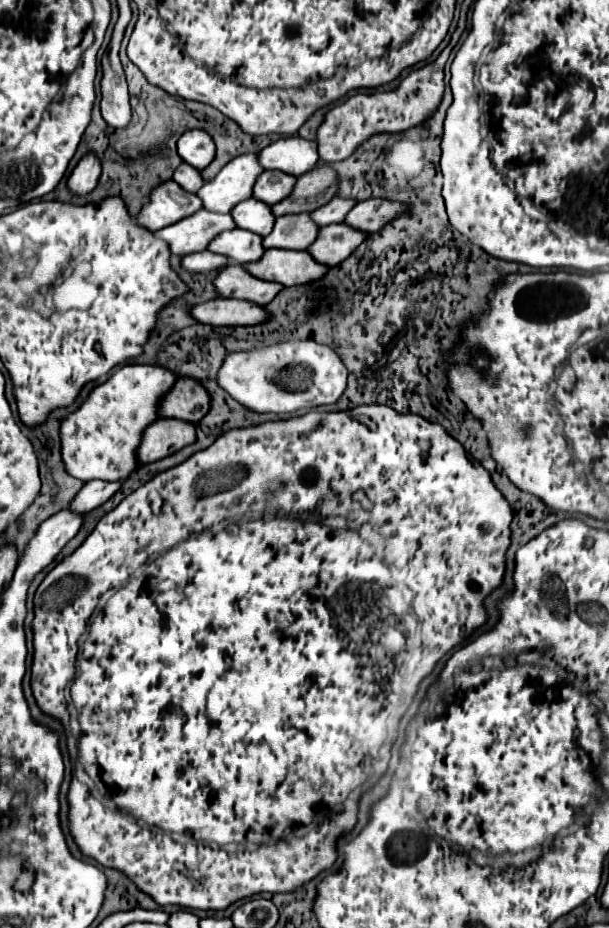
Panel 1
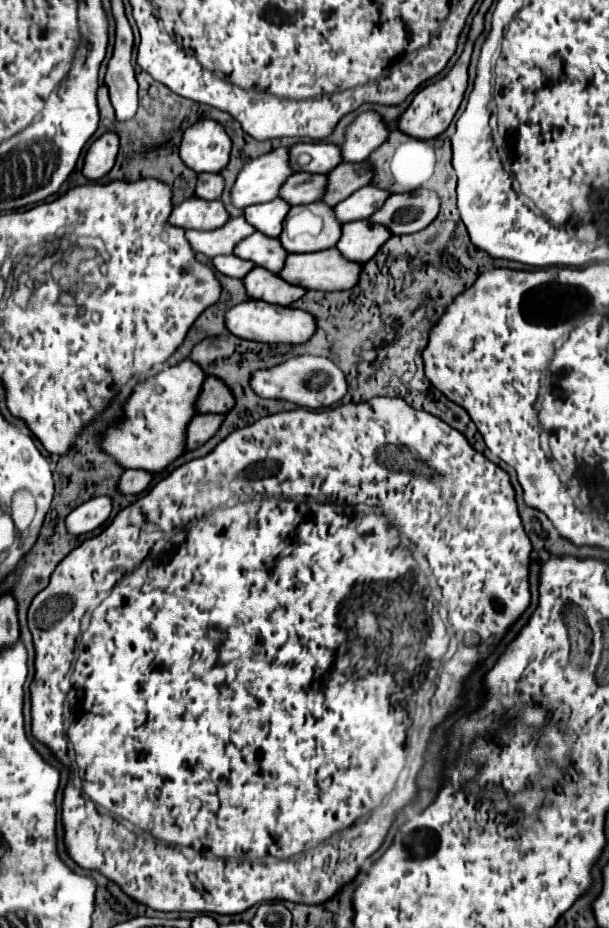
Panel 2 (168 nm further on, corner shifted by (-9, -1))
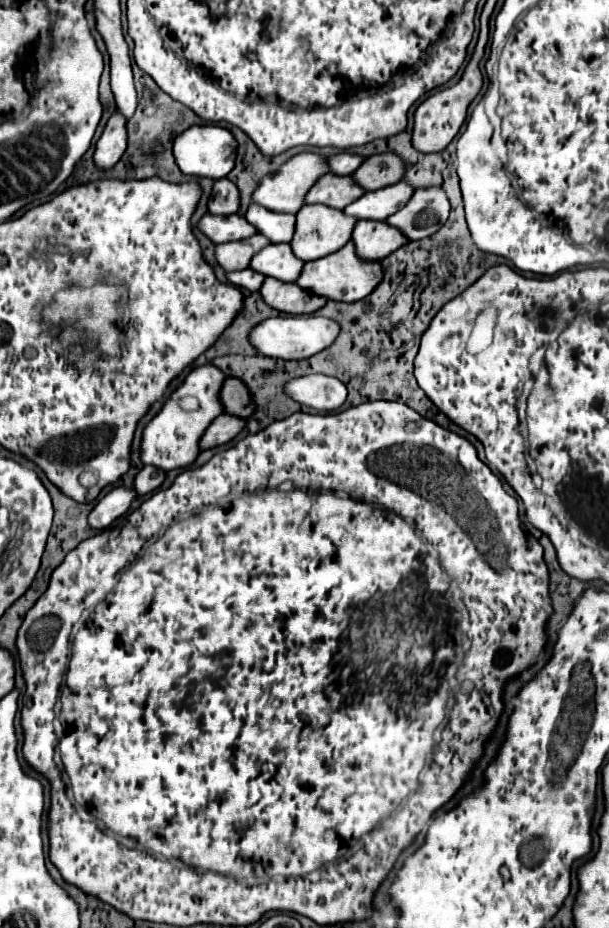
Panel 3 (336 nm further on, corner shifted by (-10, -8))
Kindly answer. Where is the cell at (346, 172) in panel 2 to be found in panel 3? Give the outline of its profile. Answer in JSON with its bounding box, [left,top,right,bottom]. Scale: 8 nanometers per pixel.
[353,151,405,191]

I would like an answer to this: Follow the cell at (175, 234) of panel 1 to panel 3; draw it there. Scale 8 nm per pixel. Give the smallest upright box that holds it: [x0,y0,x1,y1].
[215,233,269,271]

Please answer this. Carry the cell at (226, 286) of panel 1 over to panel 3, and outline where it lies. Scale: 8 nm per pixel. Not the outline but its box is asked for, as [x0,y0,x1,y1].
[261,277,327,315]

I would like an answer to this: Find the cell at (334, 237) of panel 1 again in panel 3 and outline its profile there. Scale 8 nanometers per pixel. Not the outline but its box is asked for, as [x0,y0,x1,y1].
[353,221,409,261]

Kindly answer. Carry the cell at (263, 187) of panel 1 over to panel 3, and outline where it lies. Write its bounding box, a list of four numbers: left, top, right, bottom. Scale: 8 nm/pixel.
[307,173,365,209]

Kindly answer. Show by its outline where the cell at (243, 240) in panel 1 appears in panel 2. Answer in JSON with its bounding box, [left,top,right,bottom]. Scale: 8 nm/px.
[234,232,288,272]

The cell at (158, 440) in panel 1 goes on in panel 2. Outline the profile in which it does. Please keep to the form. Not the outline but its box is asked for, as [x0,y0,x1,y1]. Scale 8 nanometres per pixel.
[186,414,224,450]

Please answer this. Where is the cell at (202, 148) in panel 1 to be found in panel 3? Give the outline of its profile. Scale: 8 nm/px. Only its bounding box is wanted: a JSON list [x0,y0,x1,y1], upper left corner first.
[173,125,237,179]

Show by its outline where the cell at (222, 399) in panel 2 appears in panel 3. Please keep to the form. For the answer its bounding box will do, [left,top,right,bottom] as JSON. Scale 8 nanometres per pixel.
[221,377,253,419]

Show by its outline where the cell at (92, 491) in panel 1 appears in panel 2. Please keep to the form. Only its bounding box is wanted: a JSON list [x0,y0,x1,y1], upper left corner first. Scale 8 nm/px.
[118,470,152,494]

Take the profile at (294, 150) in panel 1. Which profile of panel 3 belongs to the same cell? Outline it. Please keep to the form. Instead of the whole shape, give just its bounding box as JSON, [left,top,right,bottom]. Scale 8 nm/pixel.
[329,153,365,175]

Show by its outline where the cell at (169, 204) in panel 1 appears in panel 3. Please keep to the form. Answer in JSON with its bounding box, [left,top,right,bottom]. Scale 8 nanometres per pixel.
[199,213,257,243]

